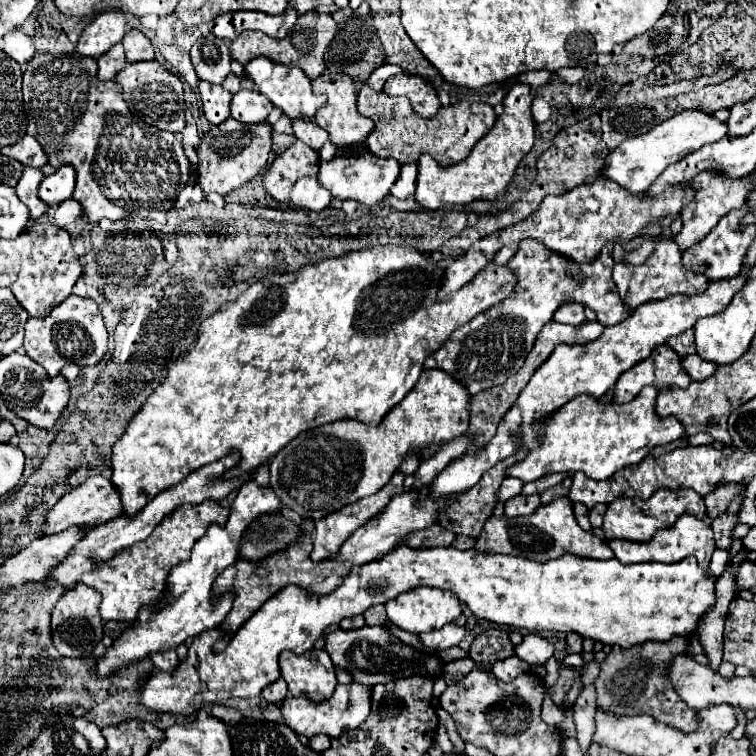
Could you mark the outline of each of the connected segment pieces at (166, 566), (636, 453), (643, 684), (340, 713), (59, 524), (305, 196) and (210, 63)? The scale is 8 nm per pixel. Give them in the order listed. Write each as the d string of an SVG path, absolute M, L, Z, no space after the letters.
M203 500L197 506L187 504L183 508L177 508L153 530L153 536L149 536L149 540L141 540L141 544L133 544L133 548L117 552L117 556L109 558L105 564L97 564L93 572L81 576L83 584L93 586L103 596L103 602L99 606L101 618L105 622L133 622L137 610L141 610L143 606L158 605L159 600L165 596L171 568L181 560L187 560L193 544L201 536L205 536L207 528L213 522L223 524L227 520L227 514L229 510L213 500Z
M643 388L637 400L629 404L617 402L599 402L593 396L575 396L569 404L559 408L549 416L545 424L545 434L541 446L529 452L521 462L507 470L509 476L515 476L523 482L533 482L551 472L585 472L593 480L611 478L617 470L641 462L655 446L669 444L685 436L685 428L675 416L657 416L653 404L657 398L657 388Z
M673 636L667 642L643 642L633 648L613 646L609 656L605 658L605 666L601 662L601 672L595 680L597 688L597 704L613 714L633 716L633 714L649 714L661 724L671 724L673 728L689 734L697 730L697 710L691 710L681 696L673 690L669 680L669 664L675 656L689 654L689 638Z
M357 682L337 684L333 696L329 700L323 700L321 704L313 704L313 700L309 700L307 696L297 696L297 698L287 696L281 704L281 712L283 712L287 726L293 728L297 734L311 738L313 734L323 732L331 738L339 738L349 728L357 728L369 716L369 712L371 712L371 686L363 686Z
M91 476L85 484L77 486L75 490L67 492L47 514L47 524L43 528L45 534L55 534L61 532L69 526L99 526L107 520L111 520L113 516L121 516L123 514L123 504L121 498L117 494L117 488L113 486L113 482L105 476Z
M303 176L301 180L297 180L297 184L291 190L291 204L295 208L319 212L327 208L329 202L331 202L329 190L321 188L317 176Z
M213 34L197 38L197 42L191 48L191 62L199 80L223 84L223 80L231 74L229 46L225 40Z

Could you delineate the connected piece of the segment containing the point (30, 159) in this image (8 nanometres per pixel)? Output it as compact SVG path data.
M25 136L17 144L1 148L1 154L9 156L13 160L19 160L25 166L35 166L35 168L41 168L49 160L45 156L45 150L41 148L41 144L37 144L37 140L33 136Z

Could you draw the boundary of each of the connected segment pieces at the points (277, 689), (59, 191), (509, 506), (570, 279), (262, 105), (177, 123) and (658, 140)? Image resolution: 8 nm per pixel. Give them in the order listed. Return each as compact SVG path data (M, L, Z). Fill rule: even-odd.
M283 678L275 680L273 684L269 684L265 690L263 690L263 698L267 702L273 702L273 704L279 704L283 698L287 696L287 684Z
M65 164L55 174L43 178L39 198L49 206L57 206L73 194L73 188L75 188L75 170L73 166Z
M531 494L531 496L513 496L505 502L505 516L525 516L525 514L531 514L535 512L537 508L541 506L539 502L539 494Z
M521 240L517 254L509 260L509 266L515 270L517 280L519 280L515 290L505 300L501 300L493 308L489 308L487 312L481 312L467 324L459 326L449 336L449 340L443 344L443 348L435 352L437 368L445 370L455 380L465 384L469 394L477 394L477 392L489 390L491 386L503 384L509 376L513 376L513 372L521 370L527 354L533 348L533 342L535 342L539 330L553 318L553 312L561 304L575 302L577 298L583 298L583 304L597 314L597 322L603 326L615 326L621 320L629 318L631 308L621 302L615 282L611 278L611 270L613 270L613 254L611 252L613 252L613 244L605 244L605 248L601 250L601 256L597 256L597 260L593 260L593 264L573 264L571 260L557 256L555 252L549 252L549 248L545 248L539 240Z
M241 90L233 94L233 100L231 100L231 116L247 124L267 120L271 108L273 104L269 104L269 100L261 96L261 92L257 90Z
M157 60L125 64L125 68L115 76L115 80L123 86L123 98L135 116L167 132L181 132L185 128L183 82L175 74L165 70Z
M685 110L679 114L673 114L647 134L641 134L637 138L625 140L617 150L613 150L605 162L603 174L621 184L625 190L639 194L649 190L653 180L661 176L661 172L691 154L693 150L699 150L703 144L717 142L727 134L727 124L715 118L713 114L701 112L701 110Z

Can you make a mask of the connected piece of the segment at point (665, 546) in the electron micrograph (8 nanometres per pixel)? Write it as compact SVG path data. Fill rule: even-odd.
M681 516L681 520L673 524L673 528L665 528L663 532L657 532L657 536L653 536L653 540L649 542L637 544L637 542L627 542L627 540L609 540L607 544L615 552L615 558L621 564L639 564L639 562L671 564L671 562L681 562L687 556L695 556L701 568L707 568L711 562L711 554L715 550L713 530L703 520L693 518L693 516Z

